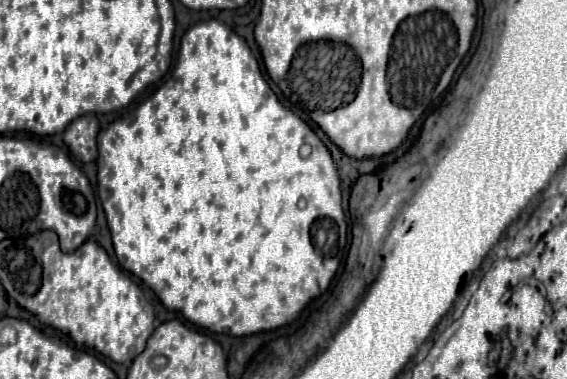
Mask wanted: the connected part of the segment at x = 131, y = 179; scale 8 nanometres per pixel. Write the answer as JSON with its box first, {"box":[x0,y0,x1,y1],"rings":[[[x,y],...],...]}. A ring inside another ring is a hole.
{"box":[97,19,348,337],"rings":[[[216,19],[197,23],[182,37],[178,63],[176,69],[172,71],[172,77],[126,117],[120,117],[118,121],[102,129],[97,138],[97,148],[98,195],[102,207],[106,207],[104,213],[108,219],[114,253],[120,267],[140,277],[162,299],[162,303],[168,309],[180,311],[188,321],[212,333],[230,333],[234,337],[244,337],[244,335],[254,335],[260,331],[272,331],[284,327],[292,323],[300,315],[300,311],[322,293],[320,287],[322,257],[314,251],[314,245],[310,241],[310,225],[318,217],[330,217],[338,225],[346,223],[346,231],[338,231],[338,233],[342,245],[344,247],[347,245],[348,223],[347,220],[344,221],[346,216],[342,211],[340,177],[330,157],[330,151],[307,123],[292,111],[288,111],[286,107],[282,107],[282,103],[278,101],[270,85],[264,81],[258,61],[254,59],[246,41]],[[302,145],[310,145],[312,153],[304,157]]]}

